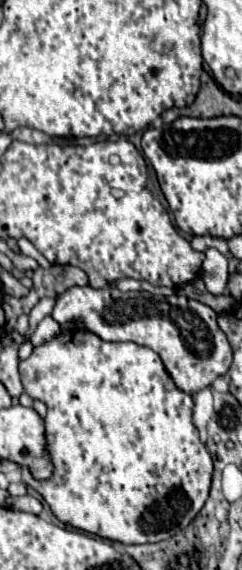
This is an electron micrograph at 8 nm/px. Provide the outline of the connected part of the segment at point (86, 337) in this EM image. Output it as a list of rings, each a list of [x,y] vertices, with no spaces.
[[[66,331],[42,345],[34,347],[32,355],[26,361],[20,361],[20,377],[22,377],[24,391],[32,399],[44,401],[48,407],[44,425],[46,425],[48,451],[52,455],[52,463],[54,463],[52,479],[36,481],[30,475],[28,467],[22,467],[22,481],[26,485],[34,487],[44,497],[44,501],[50,505],[50,509],[58,517],[58,521],[62,521],[64,525],[82,529],[86,533],[98,535],[102,539],[112,539],[112,541],[120,541],[120,543],[158,543],[168,537],[174,537],[176,533],[184,531],[190,525],[190,521],[198,515],[198,511],[204,507],[204,503],[208,499],[210,479],[212,479],[212,457],[210,457],[206,445],[198,439],[198,431],[192,425],[192,405],[194,405],[192,397],[180,389],[176,389],[176,385],[168,377],[160,357],[152,349],[136,345],[136,343],[102,341],[100,337],[96,337],[90,331],[74,331],[74,333]]]

